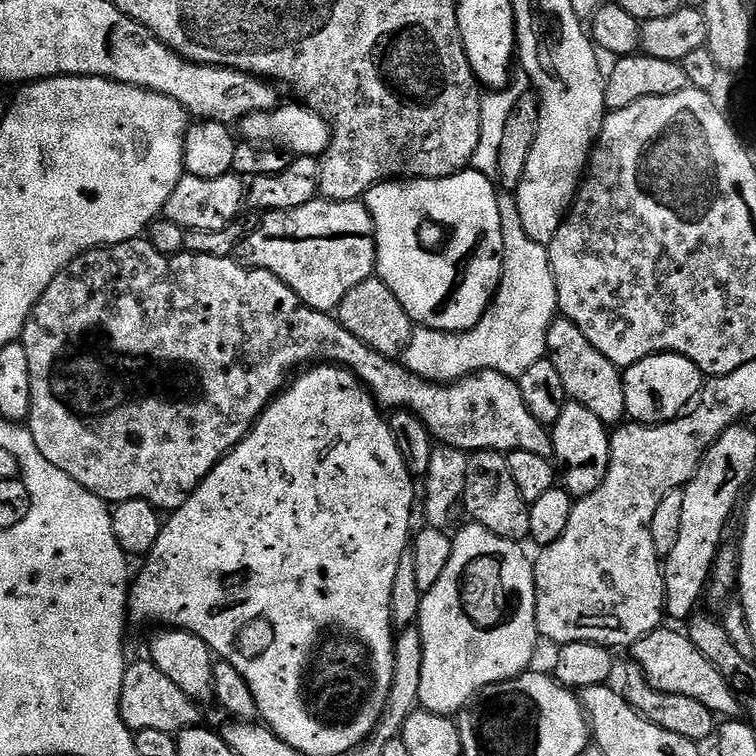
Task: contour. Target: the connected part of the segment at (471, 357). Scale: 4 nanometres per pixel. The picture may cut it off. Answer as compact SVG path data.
M515 195L500 196L504 269L500 289L478 326L465 332L439 332L417 327L412 333L402 363L414 374L438 384L451 384L476 372L501 372L519 378L548 355L548 331L557 319L556 287L545 245L534 242L522 226Z

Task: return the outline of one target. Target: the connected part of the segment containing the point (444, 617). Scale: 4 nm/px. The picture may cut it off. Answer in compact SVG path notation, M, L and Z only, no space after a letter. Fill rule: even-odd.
M468 522L465 525L460 533L455 533L450 562L446 562L446 570L442 570L442 578L438 578L438 582L434 582L430 591L421 595L420 619L418 621L418 627L422 634L422 683L418 685L419 707L425 712L451 717L459 714L486 686L501 684L503 680L514 680L521 676L523 672L529 671L533 667L532 659L536 656L536 640L538 641L536 630L536 574L530 556L528 560L527 554L520 549L523 547L517 541L498 538L498 534L486 530L480 524Z

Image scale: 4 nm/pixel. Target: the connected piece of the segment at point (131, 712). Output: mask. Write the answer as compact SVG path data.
M144 658L137 664L129 663L122 682L120 717L127 728L133 733L142 730L162 730L179 734L183 728L194 728L201 723L197 701L192 700L151 659Z

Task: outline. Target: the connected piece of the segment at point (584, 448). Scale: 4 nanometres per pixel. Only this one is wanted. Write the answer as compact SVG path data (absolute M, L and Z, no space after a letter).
M575 402L565 404L562 418L551 425L552 450L554 463L558 469L562 486L573 498L589 496L602 486L608 473L610 458L612 457L612 441L609 429L586 406Z

